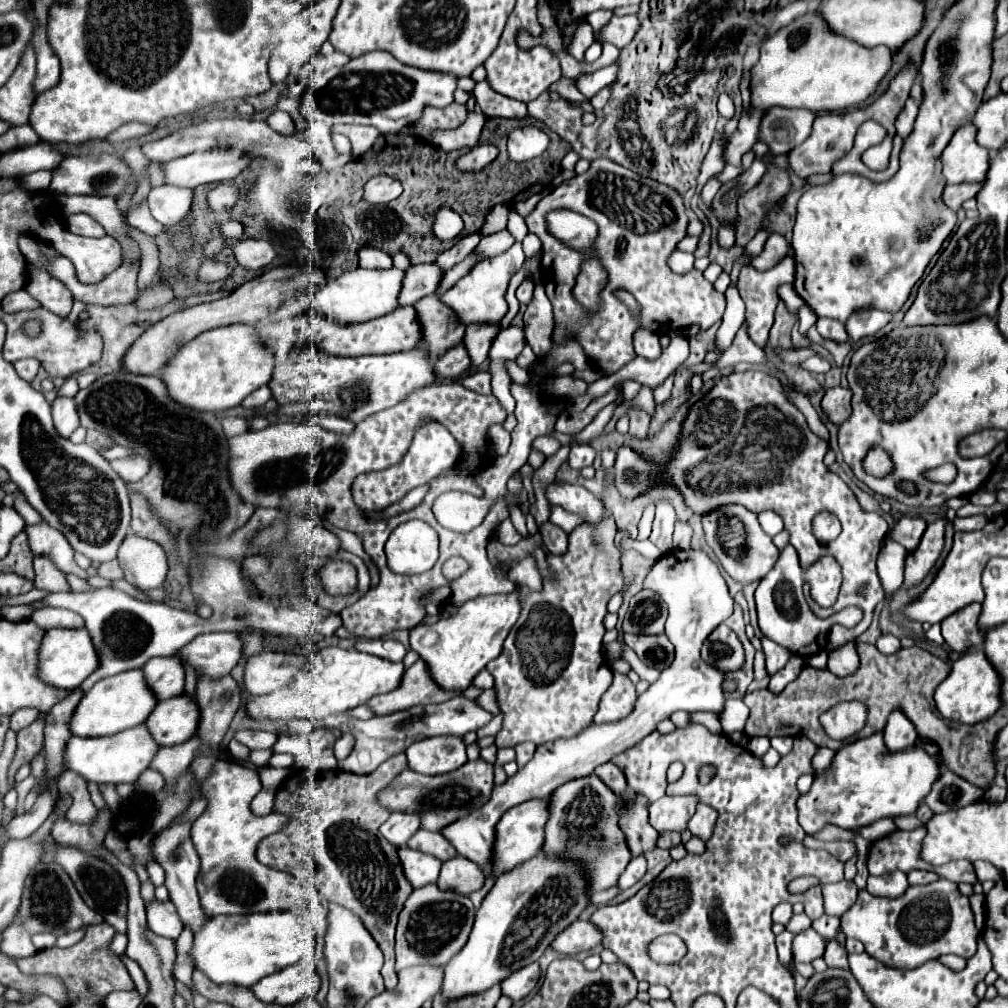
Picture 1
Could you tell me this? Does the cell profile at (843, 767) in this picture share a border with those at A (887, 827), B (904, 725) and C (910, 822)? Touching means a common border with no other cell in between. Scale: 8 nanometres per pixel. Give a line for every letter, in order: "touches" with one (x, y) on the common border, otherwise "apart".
A: touches (876, 821)
B: touches (897, 751)
C: touches (904, 814)

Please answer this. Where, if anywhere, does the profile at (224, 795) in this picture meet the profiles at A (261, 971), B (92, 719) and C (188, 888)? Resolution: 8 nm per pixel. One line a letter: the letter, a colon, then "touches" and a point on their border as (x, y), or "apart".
A: touches (254, 912)
B: apart
C: touches (198, 871)

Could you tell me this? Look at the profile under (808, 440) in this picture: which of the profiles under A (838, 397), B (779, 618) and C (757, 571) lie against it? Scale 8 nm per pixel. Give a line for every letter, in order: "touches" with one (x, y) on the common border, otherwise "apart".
A: apart
B: touches (810, 606)
C: touches (731, 503)

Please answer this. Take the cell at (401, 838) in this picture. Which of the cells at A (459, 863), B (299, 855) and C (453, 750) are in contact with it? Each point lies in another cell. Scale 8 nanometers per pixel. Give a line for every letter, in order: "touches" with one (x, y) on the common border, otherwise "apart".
A: apart
B: touches (384, 835)
C: apart

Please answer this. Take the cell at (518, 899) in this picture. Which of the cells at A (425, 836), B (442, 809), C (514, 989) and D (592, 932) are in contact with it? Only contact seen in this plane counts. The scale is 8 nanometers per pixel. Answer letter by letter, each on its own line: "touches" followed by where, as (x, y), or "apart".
A: apart
B: apart
C: touches (518, 969)
D: touches (564, 929)

